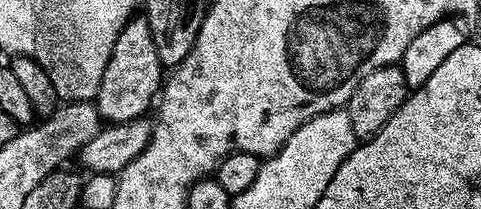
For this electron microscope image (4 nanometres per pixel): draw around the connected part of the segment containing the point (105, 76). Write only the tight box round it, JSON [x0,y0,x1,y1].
[94,17,165,124]

